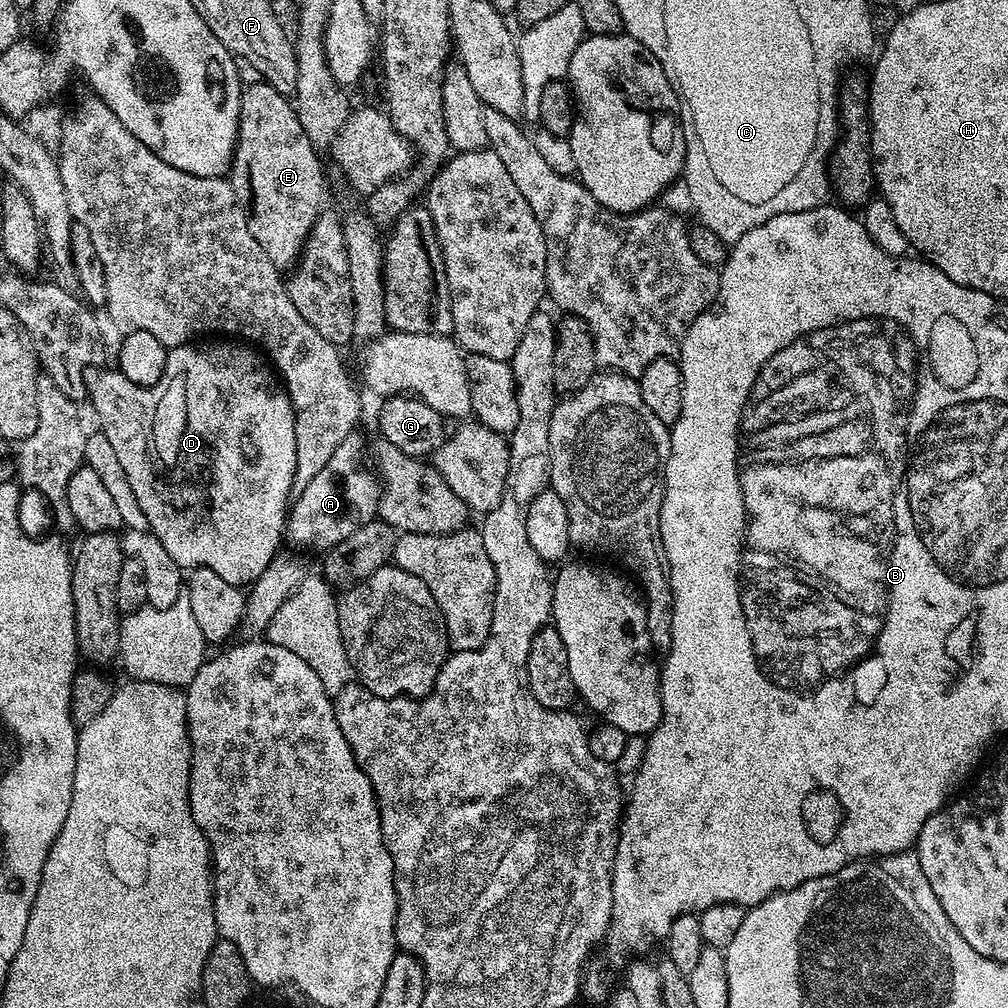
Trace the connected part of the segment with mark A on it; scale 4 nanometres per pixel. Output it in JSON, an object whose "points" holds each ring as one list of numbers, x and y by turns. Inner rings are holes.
{"points":[[354,431,346,438,342,438,342,446,330,454,330,462,310,478,310,482,305,488,299,489,298,495,291,501,288,518,286,521,286,540,292,544,297,544,300,548,321,548,327,550,333,548,338,542,350,538,354,530,358,530,366,522,377,519,378,507,380,504,380,481,371,471,360,468,360,459,365,459,366,444,360,437,359,431]]}

